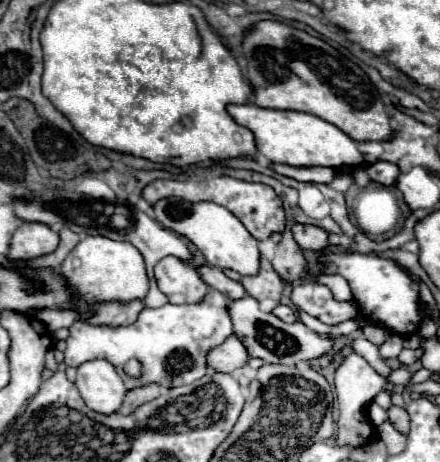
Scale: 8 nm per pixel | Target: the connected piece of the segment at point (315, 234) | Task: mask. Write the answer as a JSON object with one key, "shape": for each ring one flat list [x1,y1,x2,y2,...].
{"shape":[[299,223,293,225,293,237,301,245,301,249,309,249,309,251,323,251,327,249,329,243,327,241,329,233,313,225,299,225]]}

